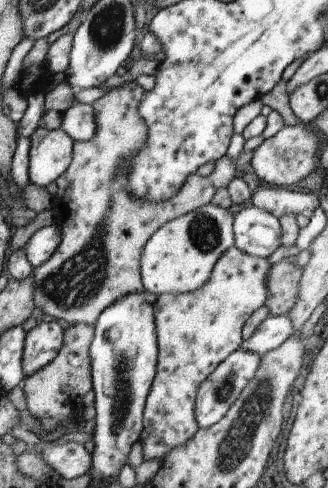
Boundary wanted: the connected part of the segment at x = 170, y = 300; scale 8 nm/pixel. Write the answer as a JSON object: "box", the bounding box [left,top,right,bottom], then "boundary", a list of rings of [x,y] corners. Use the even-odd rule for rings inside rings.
{"box":[138,244,271,462],"boundary":[[[234,244],[214,262],[206,283],[183,294],[158,294],[151,304],[156,334],[156,371],[142,410],[142,429],[138,442],[143,461],[162,462],[174,448],[181,447],[199,430],[194,415],[195,395],[200,384],[218,364],[240,348],[241,329],[251,313],[262,307],[268,297],[266,278],[271,265],[266,257],[241,252]]]}

